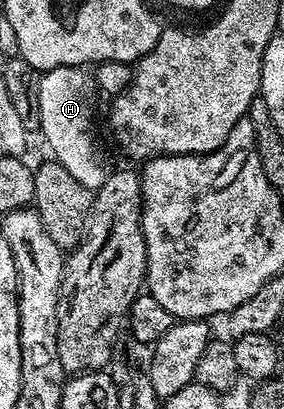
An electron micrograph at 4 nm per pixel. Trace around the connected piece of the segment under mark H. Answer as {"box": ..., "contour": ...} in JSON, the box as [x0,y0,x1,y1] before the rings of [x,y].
{"box":[39,66,109,191],"contour":[[[82,66],[53,68],[40,76],[39,133],[51,149],[52,158],[59,161],[73,179],[92,191],[103,185],[109,172],[101,161],[94,133],[97,94],[94,76]]]}

